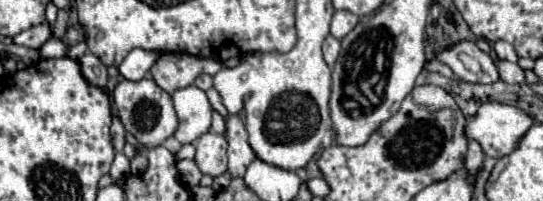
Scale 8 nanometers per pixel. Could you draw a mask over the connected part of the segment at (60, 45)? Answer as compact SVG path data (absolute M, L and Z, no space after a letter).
M50 37L48 43L44 43L44 47L40 47L40 57L42 59L52 59L52 57L64 57L68 53L68 45L58 39L58 37Z

